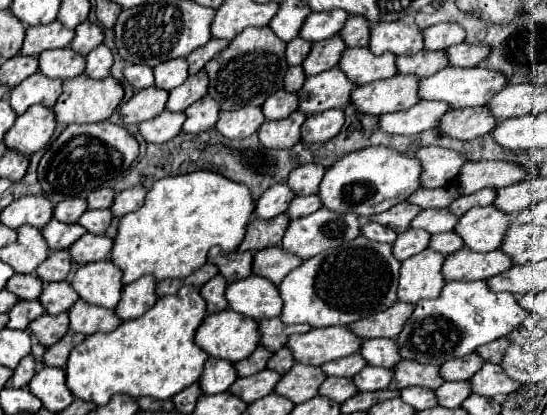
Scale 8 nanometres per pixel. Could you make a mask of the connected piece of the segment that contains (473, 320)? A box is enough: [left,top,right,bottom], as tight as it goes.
[395,282,527,366]

